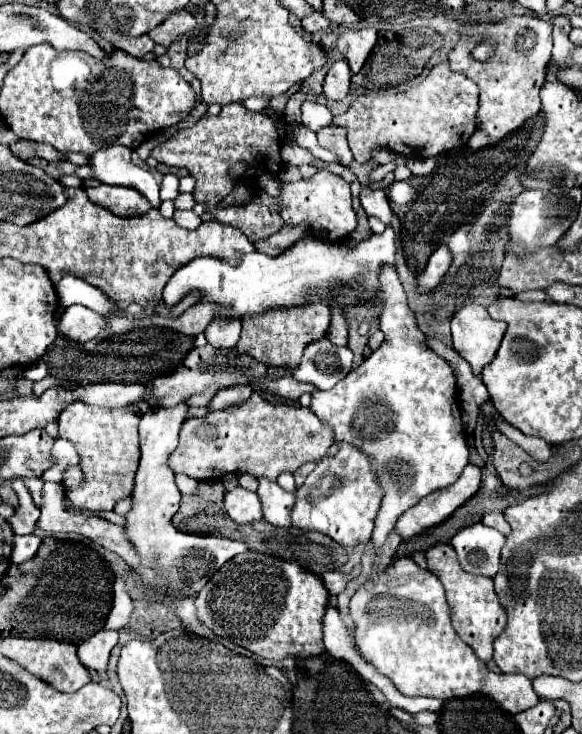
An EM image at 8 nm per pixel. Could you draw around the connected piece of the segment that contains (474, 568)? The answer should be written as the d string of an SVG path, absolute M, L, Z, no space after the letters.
M472 524L458 530L452 538L452 546L458 554L462 568L470 574L490 576L498 572L500 550L506 542L506 536L494 528Z

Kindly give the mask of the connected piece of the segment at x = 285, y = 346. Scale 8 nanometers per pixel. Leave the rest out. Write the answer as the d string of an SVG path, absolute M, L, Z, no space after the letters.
M310 304L302 308L288 308L288 310L270 310L260 314L258 318L248 318L242 322L242 338L238 342L238 354L248 354L254 360L266 366L284 366L294 370L302 358L302 350L326 336L326 330L332 320L332 310L326 304Z

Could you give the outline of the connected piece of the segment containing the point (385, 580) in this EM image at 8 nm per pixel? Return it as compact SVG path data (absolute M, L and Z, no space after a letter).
M400 556L398 560L390 562L386 568L378 570L374 564L372 574L366 584L362 584L350 600L350 616L354 620L354 640L356 648L366 662L370 662L380 674L392 680L404 696L428 696L438 700L450 698L466 698L472 694L484 694L498 702L504 712L518 714L524 712L540 702L536 692L532 690L532 680L524 674L496 674L486 668L486 664L472 652L472 648L460 640L456 630L452 628L452 612L446 602L442 582L430 574L430 570L420 568L412 558Z

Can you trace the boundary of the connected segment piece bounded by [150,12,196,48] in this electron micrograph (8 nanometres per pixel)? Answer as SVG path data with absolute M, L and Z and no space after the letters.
M174 12L170 14L160 26L156 26L150 32L150 38L156 44L162 44L164 48L168 48L172 42L176 42L180 36L192 32L196 28L196 18L188 12Z

